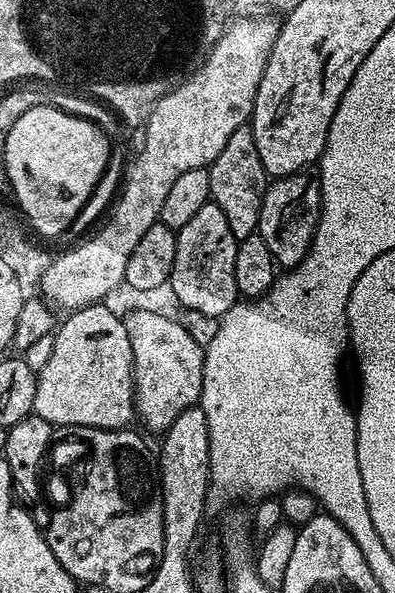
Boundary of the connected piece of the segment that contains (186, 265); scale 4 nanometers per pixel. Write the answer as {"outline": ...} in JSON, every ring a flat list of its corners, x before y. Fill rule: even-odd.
{"outline":[[211,203,200,207,196,216,177,230,177,234,176,263,172,263,168,289,174,292,182,309,222,318,240,297,236,287,236,247,239,241,228,227,228,218,220,207]]}

